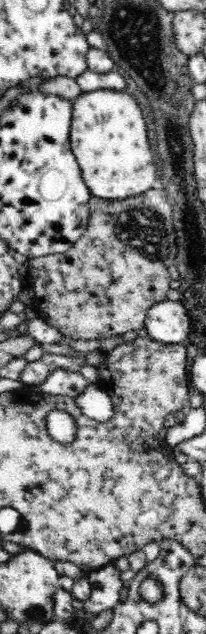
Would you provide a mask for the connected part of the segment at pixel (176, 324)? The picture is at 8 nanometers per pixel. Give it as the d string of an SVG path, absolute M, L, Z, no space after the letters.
M166 299L146 312L144 328L153 341L183 343L189 332L189 317L181 304Z

